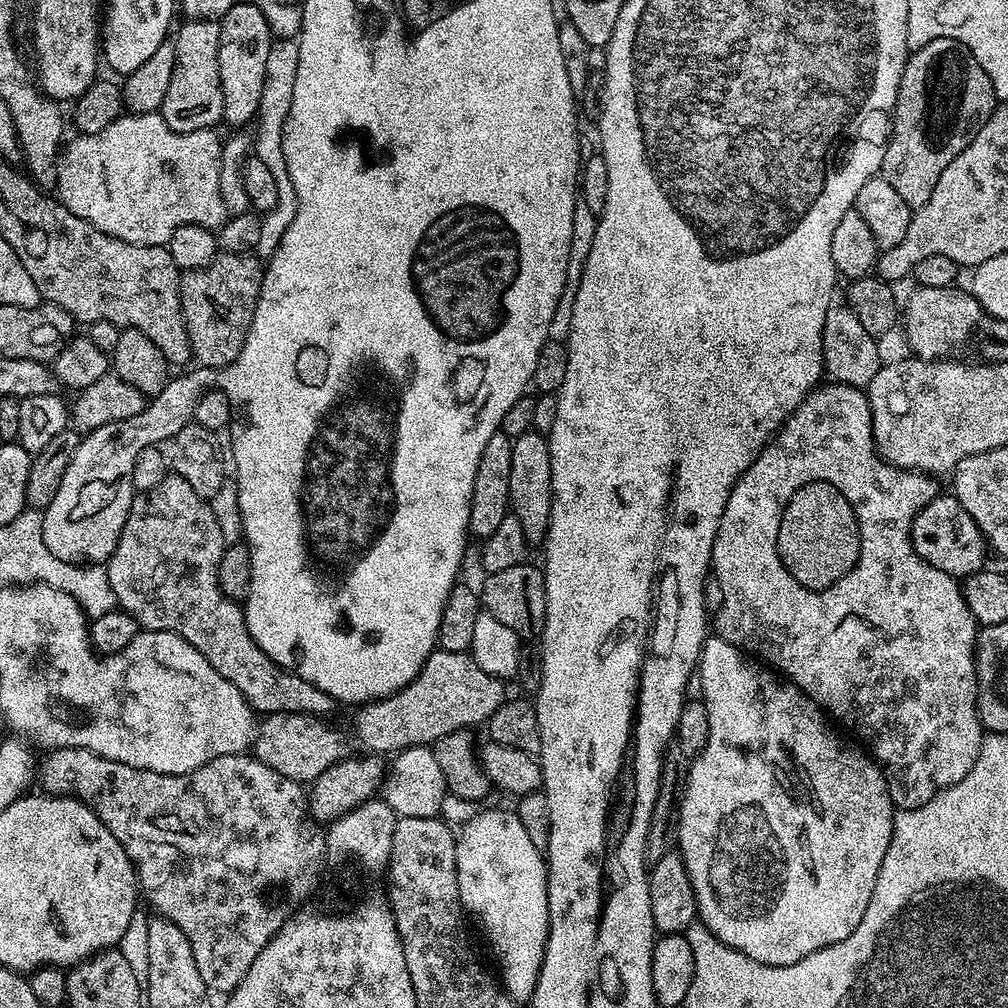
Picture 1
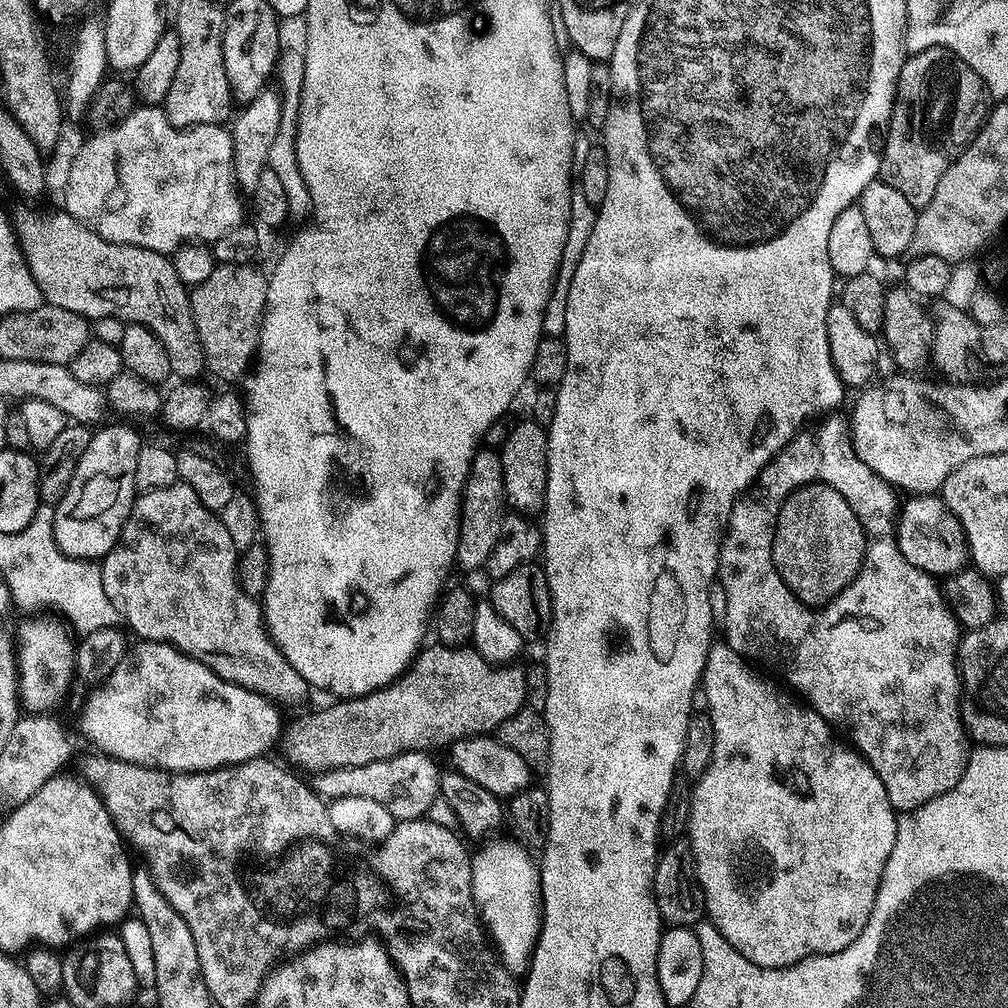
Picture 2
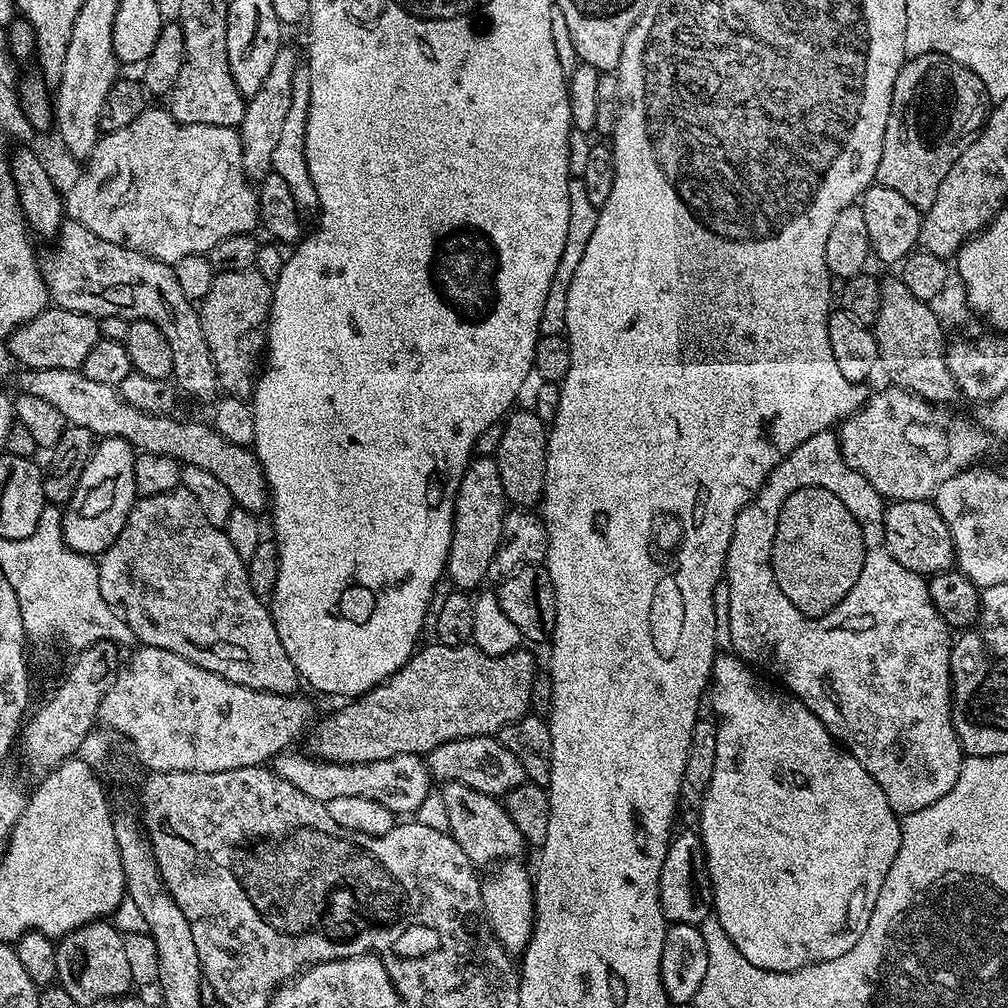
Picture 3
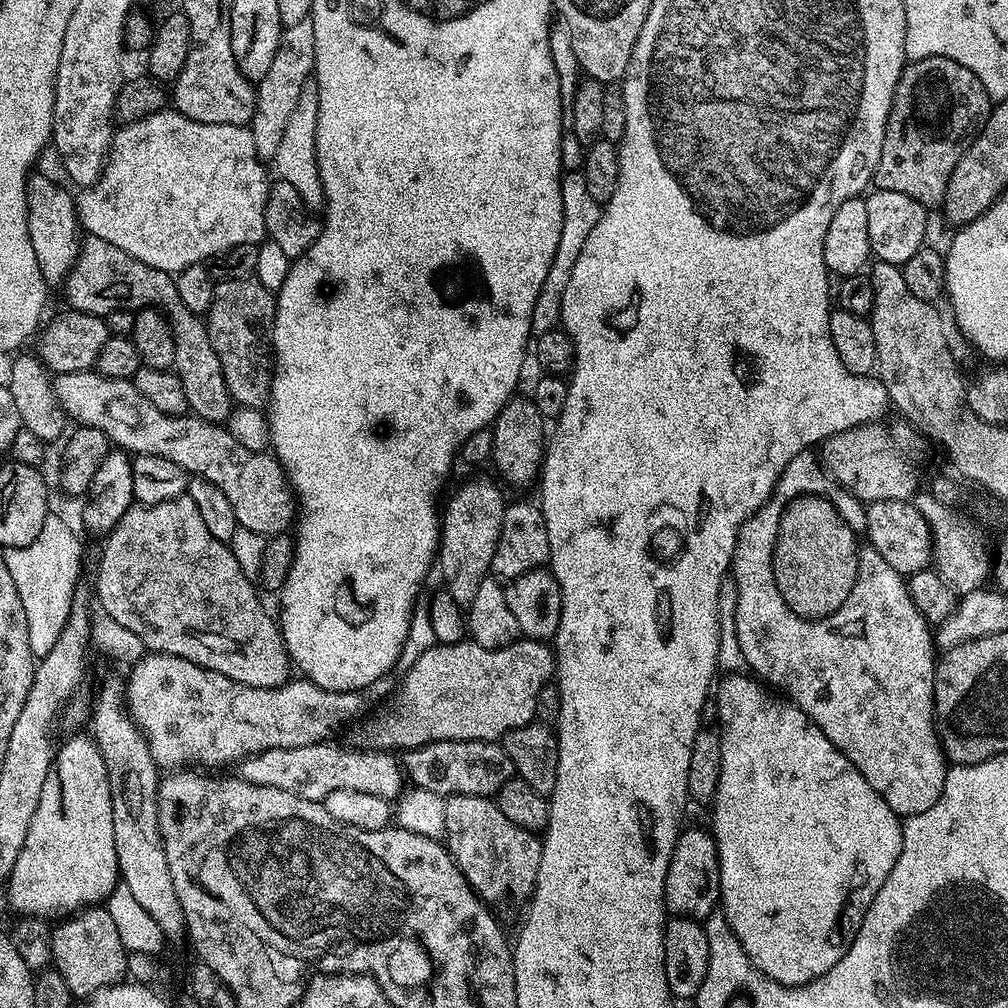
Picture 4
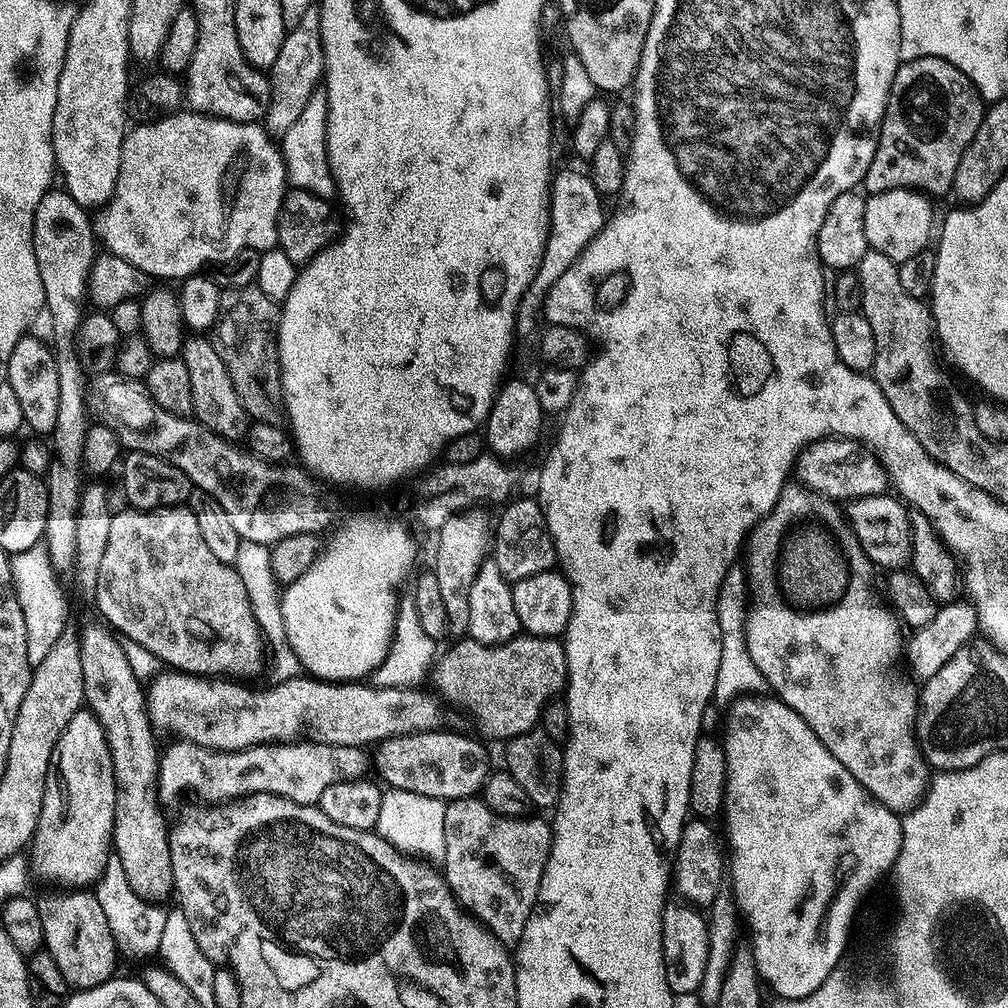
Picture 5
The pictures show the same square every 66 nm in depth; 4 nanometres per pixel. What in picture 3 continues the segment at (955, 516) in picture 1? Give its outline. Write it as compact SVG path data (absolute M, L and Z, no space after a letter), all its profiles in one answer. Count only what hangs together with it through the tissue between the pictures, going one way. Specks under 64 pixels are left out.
M897 500L887 505L882 533L888 553L906 570L914 570L931 578L938 572L947 572L956 559L956 547L950 530L936 509L928 500Z

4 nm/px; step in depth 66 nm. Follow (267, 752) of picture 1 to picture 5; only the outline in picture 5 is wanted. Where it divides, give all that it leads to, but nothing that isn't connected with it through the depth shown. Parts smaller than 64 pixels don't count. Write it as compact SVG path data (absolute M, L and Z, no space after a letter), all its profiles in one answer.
M521 634L512 640L507 640L504 644L480 644L471 638L460 638L455 643L456 645L445 656L443 653L433 663L430 669L430 681L432 680L433 684L431 687L435 689L445 705L453 704L454 707L461 708L466 715L472 716L473 726L481 732L479 735L485 741L507 742L518 734L533 731L540 723L544 704L553 697L559 697L565 691L568 667L564 645L559 639Z

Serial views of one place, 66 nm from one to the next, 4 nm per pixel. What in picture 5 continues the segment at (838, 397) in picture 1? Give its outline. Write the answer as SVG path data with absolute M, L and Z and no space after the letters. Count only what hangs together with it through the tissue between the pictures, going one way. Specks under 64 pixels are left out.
M789 482L784 485L778 502L772 507L771 514L766 518L762 518L759 524L753 528L752 535L748 537L746 541L746 556L748 552L746 579L748 582L750 603L748 606L748 616L744 620L746 650L750 654L750 662L754 662L754 666L758 666L765 685L771 689L776 699L782 701L786 706L790 706L790 710L794 710L794 714L798 714L806 722L806 726L810 726L810 730L814 730L814 734L818 734L822 746L826 746L826 750L830 750L830 754L834 754L834 758L838 758L838 762L842 762L842 766L846 766L846 770L850 770L850 774L854 774L854 778L858 778L860 785L862 785L875 800L882 802L882 806L886 806L891 812L903 814L912 811L913 808L917 808L921 800L924 799L924 794L927 792L930 783L930 769L928 761L924 759L924 754L920 751L920 745L918 743L917 685L907 684L900 676L888 676L892 672L892 667L899 662L900 658L902 660L902 653L906 648L906 636L900 633L902 621L899 615L897 615L887 603L884 603L885 605L875 604L874 601L868 600L872 596L873 569L871 567L868 567L869 569L860 568L857 572L855 569L854 579L850 584L851 590L845 592L844 597L839 600L838 603L823 610L809 611L807 614L793 608L792 605L784 599L784 595L780 593L780 581L776 578L776 566L780 559L780 550L786 539L784 524L790 523L792 516L808 516L811 512L818 511L823 504L826 504L826 500L819 492L813 492L811 488L804 487L803 483L800 482Z

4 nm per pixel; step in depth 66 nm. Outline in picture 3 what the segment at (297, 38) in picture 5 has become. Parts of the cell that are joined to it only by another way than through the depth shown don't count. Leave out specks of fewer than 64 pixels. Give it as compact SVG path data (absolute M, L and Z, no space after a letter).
M288 46L278 50L278 58L274 58L274 66L270 66L270 74L266 74L266 82L262 82L262 90L254 94L244 106L244 117L238 125L242 142L242 166L249 180L259 182L267 178L272 171L272 155L278 137L282 134L282 126L286 123L286 114L290 111L290 98L294 78L292 72L298 67L296 52Z

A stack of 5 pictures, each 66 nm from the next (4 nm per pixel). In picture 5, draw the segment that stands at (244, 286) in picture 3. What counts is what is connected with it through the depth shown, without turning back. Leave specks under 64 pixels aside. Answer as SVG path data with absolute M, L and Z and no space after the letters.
M258 287L230 288L221 291L218 318L214 329L214 343L222 362L226 362L226 374L238 390L238 398L245 412L253 421L280 424L282 420L282 393L280 391L280 355L276 345L276 330L280 323L281 305L262 294Z

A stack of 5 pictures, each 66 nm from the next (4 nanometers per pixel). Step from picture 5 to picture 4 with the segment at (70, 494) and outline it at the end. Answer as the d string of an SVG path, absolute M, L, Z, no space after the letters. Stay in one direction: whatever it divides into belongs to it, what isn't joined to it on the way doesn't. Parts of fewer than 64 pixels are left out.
M39 174L28 178L28 229L30 246L34 246L34 258L38 258L38 270L49 286L63 285L80 256L82 229L76 213L73 193L64 192L61 185Z

